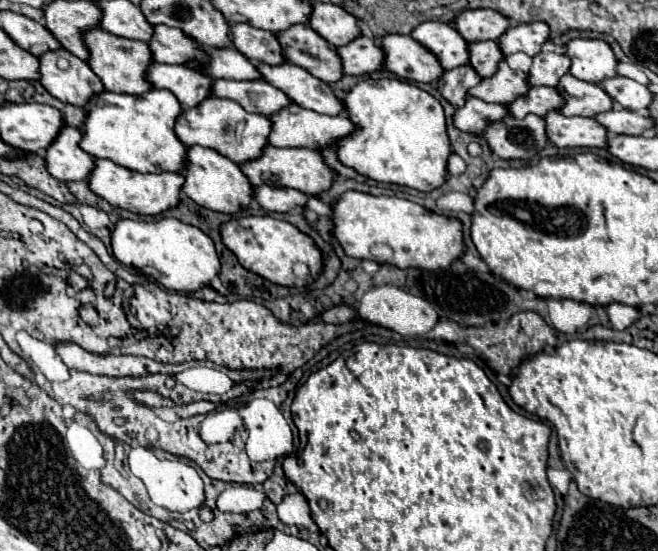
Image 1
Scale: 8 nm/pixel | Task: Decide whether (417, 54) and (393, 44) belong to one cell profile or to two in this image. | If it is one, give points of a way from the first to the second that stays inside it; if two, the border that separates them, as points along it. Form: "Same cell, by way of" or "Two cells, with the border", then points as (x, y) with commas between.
Same cell, by way of (405, 51)

